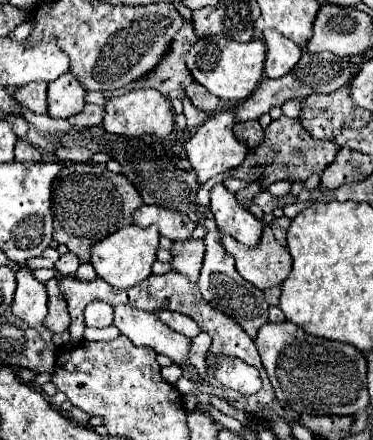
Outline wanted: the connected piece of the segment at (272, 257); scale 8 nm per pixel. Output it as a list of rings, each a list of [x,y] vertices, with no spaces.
[[[265,226],[257,248],[247,248],[227,234],[223,234],[223,246],[235,258],[237,272],[259,290],[283,284],[291,272],[291,254],[273,238],[269,226]]]

